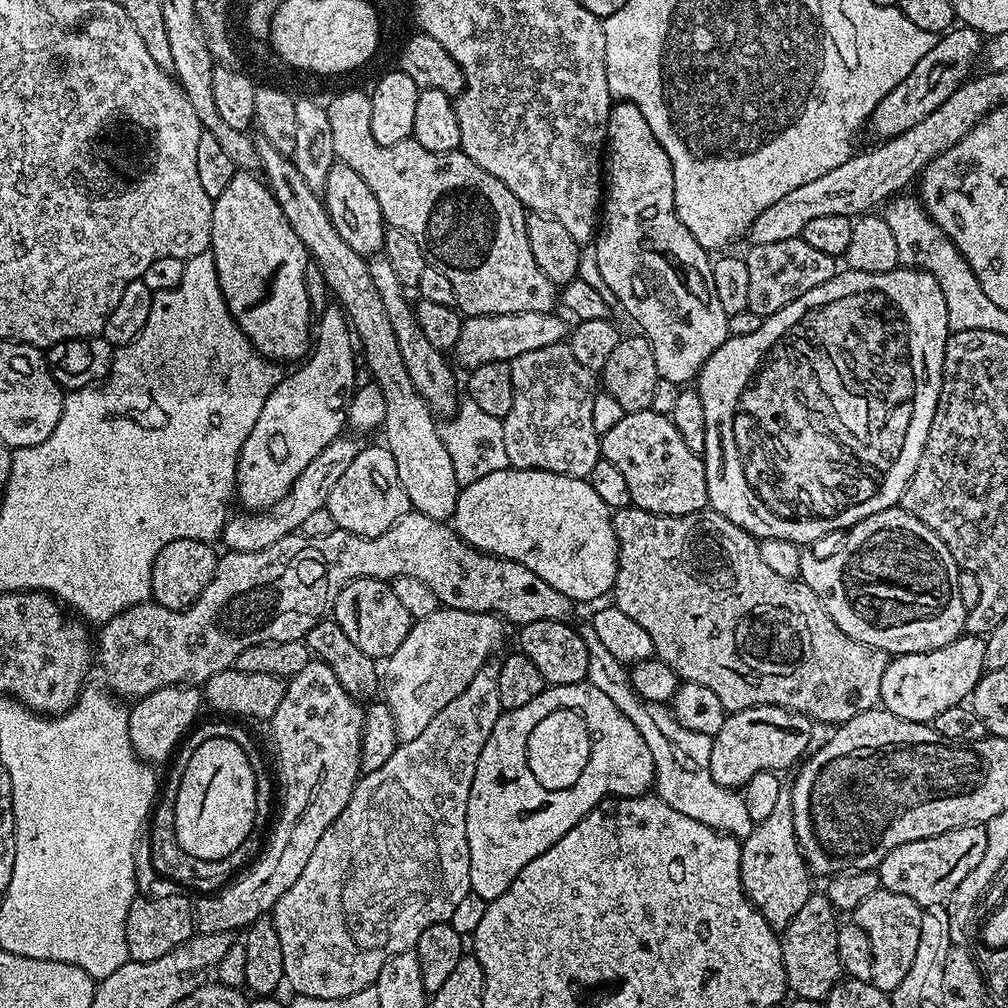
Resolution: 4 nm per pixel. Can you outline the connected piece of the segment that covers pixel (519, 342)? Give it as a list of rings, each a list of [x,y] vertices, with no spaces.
[[[550,311],[465,317],[462,333],[452,346],[457,360],[455,363],[471,370],[478,366],[486,366],[486,362],[511,362],[522,354],[530,354],[530,350],[542,350],[542,346],[559,344],[567,337],[570,324],[556,315],[555,311]]]

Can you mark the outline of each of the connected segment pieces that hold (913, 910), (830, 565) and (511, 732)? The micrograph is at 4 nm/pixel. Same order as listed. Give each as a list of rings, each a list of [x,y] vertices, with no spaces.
[[[879,888],[870,898],[858,902],[856,909],[850,914],[851,923],[862,926],[866,930],[866,938],[870,938],[870,950],[872,951],[872,984],[878,986],[878,990],[889,994],[902,986],[902,978],[910,974],[910,966],[914,966],[914,958],[918,954],[918,942],[922,938],[922,916],[925,909],[921,908],[914,898],[906,898],[906,894],[894,894],[885,888]]]
[[[897,506],[862,518],[862,522],[847,529],[844,538],[837,552],[821,560],[816,556],[801,555],[799,579],[814,590],[826,614],[830,614],[834,623],[850,634],[850,638],[878,646],[878,650],[892,656],[905,656],[938,650],[965,635],[968,608],[962,606],[962,597],[958,595],[958,574],[962,569],[950,550],[946,550],[946,542],[942,542],[930,526]]]
[[[590,683],[553,684],[526,706],[501,711],[486,746],[482,746],[466,806],[471,895],[481,896],[484,902],[498,898],[526,862],[554,846],[596,803],[609,796],[645,795],[655,779],[654,756],[634,722]]]

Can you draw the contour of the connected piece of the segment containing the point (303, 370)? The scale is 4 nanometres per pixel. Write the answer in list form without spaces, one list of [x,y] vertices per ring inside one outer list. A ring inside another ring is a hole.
[[[330,306],[314,324],[314,347],[297,372],[285,375],[274,386],[250,438],[240,451],[236,467],[236,495],[249,513],[272,509],[287,496],[307,464],[345,431],[348,401],[358,387],[358,348],[343,308]]]

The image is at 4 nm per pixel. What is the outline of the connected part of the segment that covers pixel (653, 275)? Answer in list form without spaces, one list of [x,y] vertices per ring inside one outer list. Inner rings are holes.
[[[627,102],[613,103],[608,115],[606,195],[602,200],[602,227],[596,233],[595,248],[596,260],[594,260],[594,267],[602,274],[606,286],[616,295],[616,304],[619,307],[624,307],[625,314],[640,327],[637,329],[650,342],[650,346],[654,350],[654,362],[658,362],[658,374],[661,380],[674,382],[677,386],[684,386],[689,382],[695,381],[700,374],[701,366],[706,362],[706,358],[710,358],[710,354],[714,354],[714,350],[718,350],[718,346],[722,346],[722,342],[728,339],[729,316],[726,314],[726,310],[722,310],[722,302],[718,302],[718,294],[714,294],[714,274],[712,273],[712,260],[710,259],[709,249],[698,243],[694,238],[694,234],[690,234],[690,230],[686,230],[686,226],[682,226],[682,222],[676,213],[676,207],[674,206],[674,170],[670,166],[670,158],[666,154],[666,150],[662,150],[658,138],[654,138],[654,132],[650,130],[650,124],[646,122],[646,118],[642,118],[642,110],[638,110],[636,104]]]

